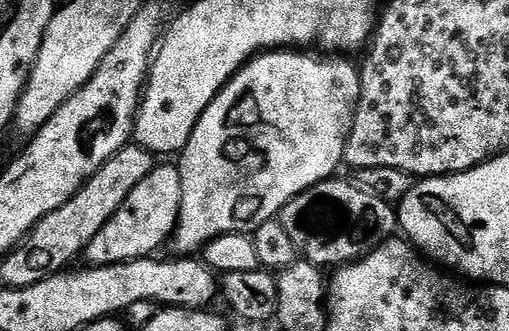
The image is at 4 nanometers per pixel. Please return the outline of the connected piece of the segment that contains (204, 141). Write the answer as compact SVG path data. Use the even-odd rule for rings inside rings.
M269 50L263 54L257 54L232 77L232 80L210 102L210 106L200 115L200 121L194 126L194 130L188 139L188 145L178 160L180 177L182 178L182 206L180 207L180 220L176 223L174 233L174 245L177 253L196 254L207 246L214 238L226 234L238 234L239 232L251 234L262 226L262 222L274 220L283 212L284 207L298 194L310 190L316 184L324 180L331 180L336 172L344 164L344 147L348 141L348 135L354 122L354 114L360 97L360 73L357 65L351 64L348 58L328 58L328 61L319 60L304 50Z

